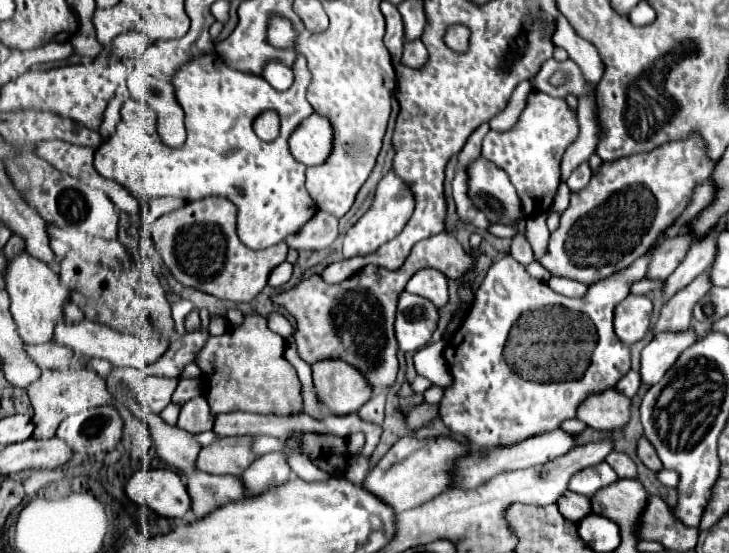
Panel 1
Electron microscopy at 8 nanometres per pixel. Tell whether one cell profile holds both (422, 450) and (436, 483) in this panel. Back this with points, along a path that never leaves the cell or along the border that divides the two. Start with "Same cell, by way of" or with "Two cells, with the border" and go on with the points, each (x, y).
Same cell, by way of (432, 467)

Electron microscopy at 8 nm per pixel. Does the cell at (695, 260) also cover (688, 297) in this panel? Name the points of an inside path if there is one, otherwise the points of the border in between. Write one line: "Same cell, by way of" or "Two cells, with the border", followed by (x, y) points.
Two cells, with the border (664, 303), (671, 300), (679, 290), (686, 288), (699, 274), (702, 274), (711, 266)

